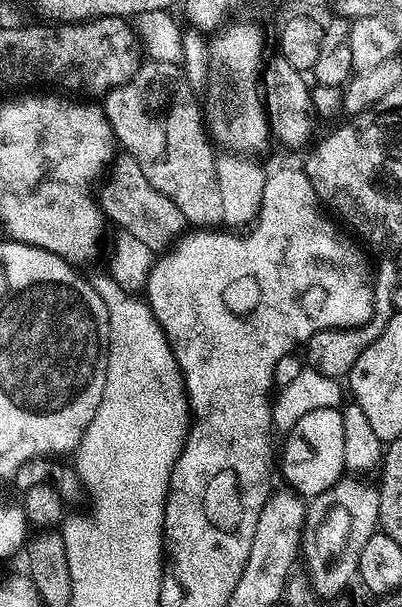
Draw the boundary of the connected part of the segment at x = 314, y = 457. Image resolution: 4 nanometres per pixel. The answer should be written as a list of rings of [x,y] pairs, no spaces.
[[[319,408],[316,412],[307,412],[295,428],[291,428],[284,435],[285,447],[279,450],[279,474],[286,478],[288,487],[302,498],[308,500],[327,492],[327,488],[334,486],[346,473],[343,460],[343,416],[338,408]]]

